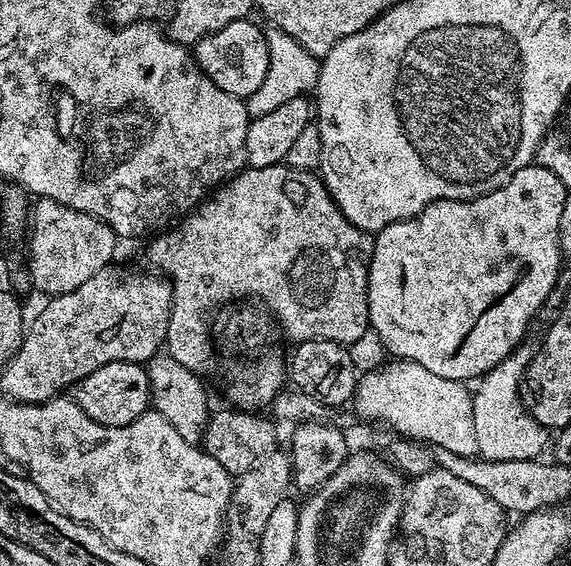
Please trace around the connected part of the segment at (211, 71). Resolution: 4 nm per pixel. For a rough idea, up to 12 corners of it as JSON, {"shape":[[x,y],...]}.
{"shape":[[251,18],[197,39],[194,58],[226,93],[247,97],[270,65]]}

